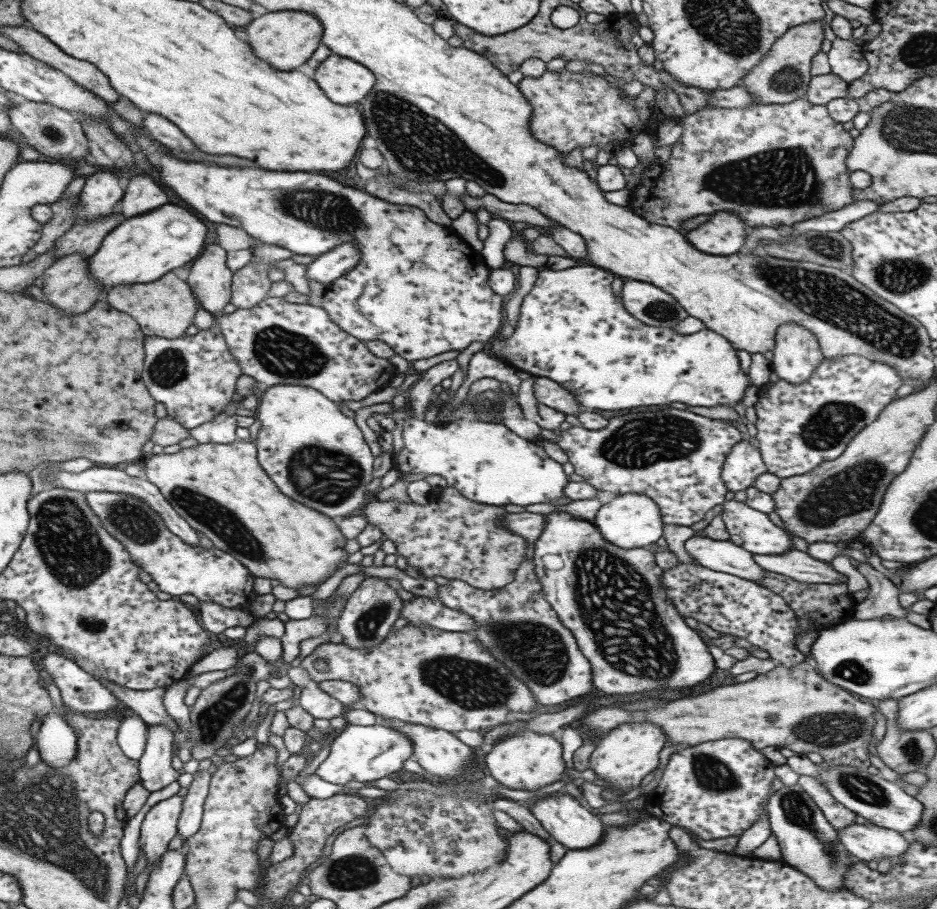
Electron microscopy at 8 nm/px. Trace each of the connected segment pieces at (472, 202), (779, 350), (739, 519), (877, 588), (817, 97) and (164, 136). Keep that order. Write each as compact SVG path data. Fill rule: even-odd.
M486 193L480 198L472 198L468 194L464 194L461 198L466 210L476 212L476 209L484 207L490 214L498 218L515 222L526 222L528 226L534 226L535 228L544 231L546 228L552 228L552 226L561 226L556 221L546 217L538 209L527 204L510 204L502 202L499 198L492 194Z
M794 322L776 330L773 351L771 369L790 385L807 382L824 356L816 336Z
M735 499L726 500L722 504L721 513L722 520L730 534L729 540L752 554L786 554L788 550L795 548L794 543L792 543L792 537L788 535L786 530L773 524L766 513L754 510L754 508L746 506L744 502L739 502Z
M860 562L857 568L869 582L870 591L864 601L854 605L852 619L880 619L882 616L905 617L910 608L900 605L898 594L900 589L884 574L876 571L866 562Z
M830 72L810 79L806 99L815 105L827 105L831 100L851 98L848 83Z
M147 112L144 129L158 142L180 154L190 152L196 146L173 122L154 112Z

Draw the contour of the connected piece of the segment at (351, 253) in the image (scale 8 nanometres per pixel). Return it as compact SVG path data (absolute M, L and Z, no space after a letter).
M346 242L319 256L306 267L308 281L329 285L340 276L348 274L360 261L360 250L356 242Z

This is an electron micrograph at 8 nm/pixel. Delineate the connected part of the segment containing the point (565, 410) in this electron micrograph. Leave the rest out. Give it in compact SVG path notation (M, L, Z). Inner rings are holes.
M534 377L534 397L540 404L544 404L560 412L562 415L576 416L583 414L582 405L566 388L559 386L550 378Z

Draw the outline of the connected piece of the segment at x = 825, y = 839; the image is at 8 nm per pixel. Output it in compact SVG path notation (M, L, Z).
M797 782L792 786L784 785L770 796L767 812L771 831L780 844L785 864L802 872L822 891L836 893L843 889L849 869L859 860L846 850L837 830L826 820L812 796Z

